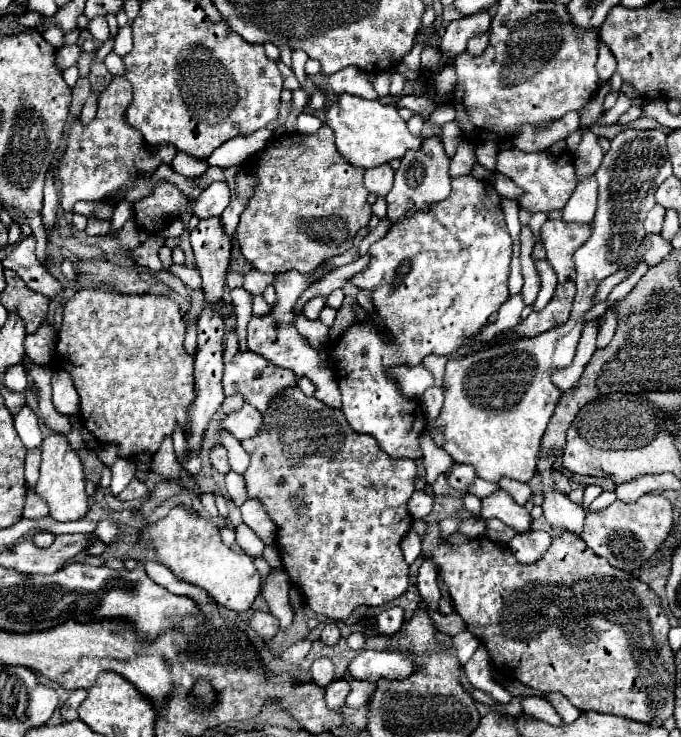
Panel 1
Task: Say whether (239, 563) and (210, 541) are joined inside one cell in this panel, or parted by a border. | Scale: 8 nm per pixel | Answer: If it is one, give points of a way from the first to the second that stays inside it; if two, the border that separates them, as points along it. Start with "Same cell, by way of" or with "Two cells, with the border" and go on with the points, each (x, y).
Same cell, by way of (218, 562)

